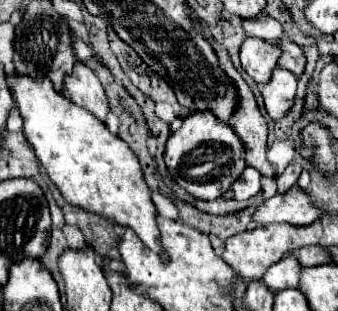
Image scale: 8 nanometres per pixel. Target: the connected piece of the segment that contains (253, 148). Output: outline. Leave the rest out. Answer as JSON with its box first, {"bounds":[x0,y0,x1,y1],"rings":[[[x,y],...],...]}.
{"bounds":[208,37,276,177],"rings":[[[208,37],[222,69],[230,75],[230,79],[236,83],[238,93],[240,93],[240,105],[236,109],[236,113],[232,115],[232,119],[228,121],[230,127],[240,135],[240,139],[244,141],[246,147],[246,165],[258,169],[264,177],[274,177],[276,169],[274,165],[266,159],[266,137],[268,137],[268,127],[266,127],[266,119],[262,117],[262,113],[258,111],[258,105],[254,101],[254,95],[250,91],[250,87],[246,85],[246,81],[240,77],[240,73],[234,69],[226,49],[222,45],[218,45],[216,41],[212,41],[212,37]]]}

